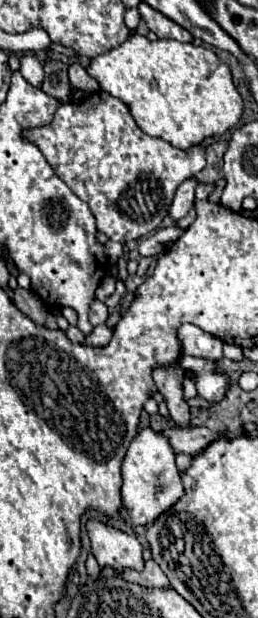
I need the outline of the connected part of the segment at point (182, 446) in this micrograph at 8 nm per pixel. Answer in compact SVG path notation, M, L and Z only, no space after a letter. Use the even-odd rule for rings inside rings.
M173 427L163 431L163 435L169 437L169 443L177 453L189 453L193 457L203 453L203 449L211 445L211 441L217 441L221 437L219 431L213 431L207 427L191 427L191 429Z

